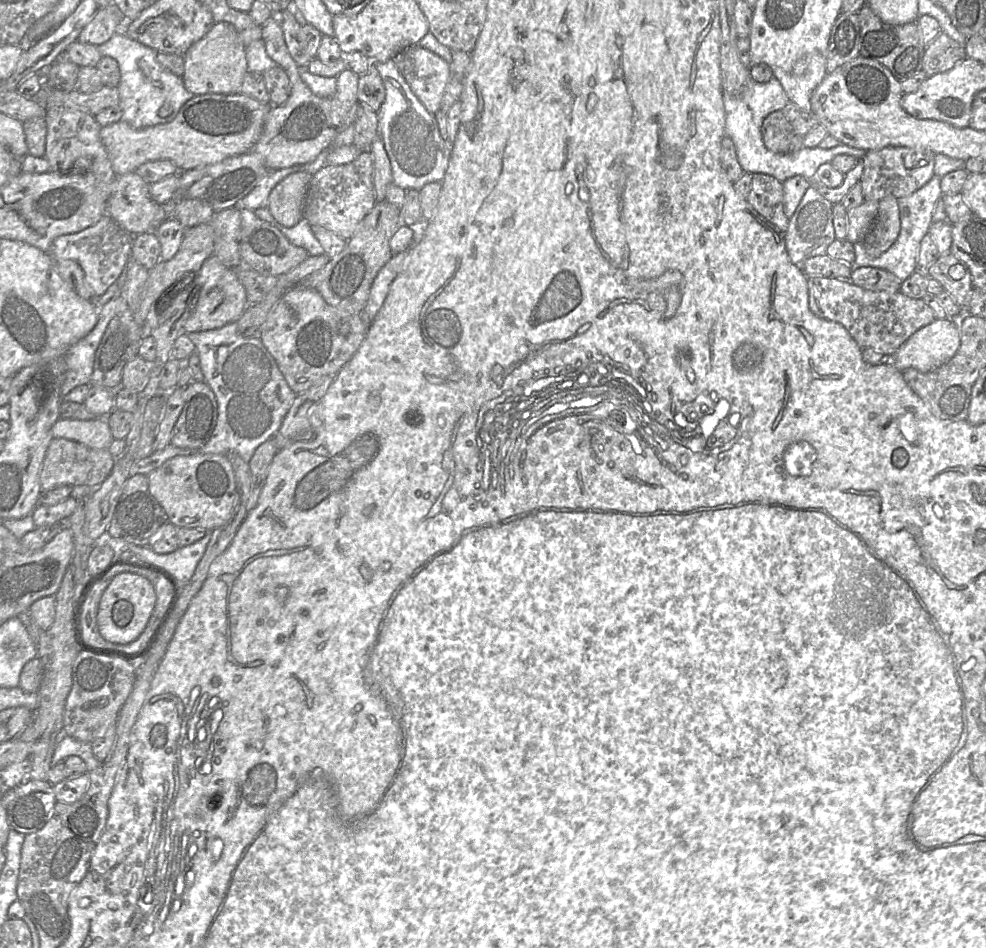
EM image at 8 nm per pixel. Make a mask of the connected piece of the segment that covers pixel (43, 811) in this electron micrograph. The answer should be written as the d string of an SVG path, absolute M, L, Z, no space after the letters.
M28 779L14 789L16 795L7 807L10 829L25 836L37 832L49 820L57 803L53 785Z

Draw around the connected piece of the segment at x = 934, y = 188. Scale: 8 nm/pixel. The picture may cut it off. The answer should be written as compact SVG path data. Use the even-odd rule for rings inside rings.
M934 174L923 187L916 190L913 194L899 198L901 230L897 240L887 251L876 258L872 258L866 253L863 241L854 243L854 267L871 266L885 269L895 274L900 280L906 280L918 268L918 254L921 240L929 232L935 204L942 195L941 176Z

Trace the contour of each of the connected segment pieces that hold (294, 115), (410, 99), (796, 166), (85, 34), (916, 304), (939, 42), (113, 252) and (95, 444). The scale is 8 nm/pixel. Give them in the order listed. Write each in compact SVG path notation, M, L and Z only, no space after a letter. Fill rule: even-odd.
M273 14L263 24L262 40L270 58L287 73L292 90L285 104L271 105L262 133L251 151L261 157L270 171L312 162L324 149L330 147L340 131L354 125L359 104L357 97L359 75L347 68L336 77L337 89L333 96L317 96L300 77L299 66L292 59L286 46L278 15Z
M392 59L374 63L386 90L377 116L379 136L390 160L393 183L404 190L420 191L427 183L441 182L448 168L451 144L441 137L435 114L428 112L412 92Z
M774 76L766 83L758 83L750 78L739 94L723 94L726 114L725 132L733 140L738 161L745 172L768 174L782 183L796 175L801 175L808 180L815 180L816 171L819 166L824 163L831 163L837 155L850 154L858 160L861 159L863 161L867 153L863 149L845 144L840 144L830 149L823 149L819 146L814 148L802 147L798 151L787 154L778 154L767 149L761 133L762 123L770 113L782 110L790 101L781 83Z
M112 3L100 8L95 17L82 29L78 40L95 46L101 45L120 32L127 22L120 9Z
M808 276L809 308L819 318L841 324L861 348L873 350L892 357L900 346L916 331L932 323L934 311L923 299L914 299L901 291L871 291L861 288L849 279L836 279L823 276Z
M942 32L926 47L923 70L928 76L943 73L966 57L965 46Z
M105 214L93 226L80 232L57 237L51 245L50 255L55 260L73 260L83 270L87 284L95 299L104 294L116 282L131 258L131 243L134 235L119 226Z
M106 417L91 420L60 418L52 428L53 437L65 438L94 449L108 449L113 437Z

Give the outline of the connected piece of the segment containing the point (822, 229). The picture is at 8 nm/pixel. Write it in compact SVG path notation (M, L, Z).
M813 185L806 191L784 233L786 249L792 263L801 265L811 257L826 254L828 246L836 239L833 225L833 205Z

